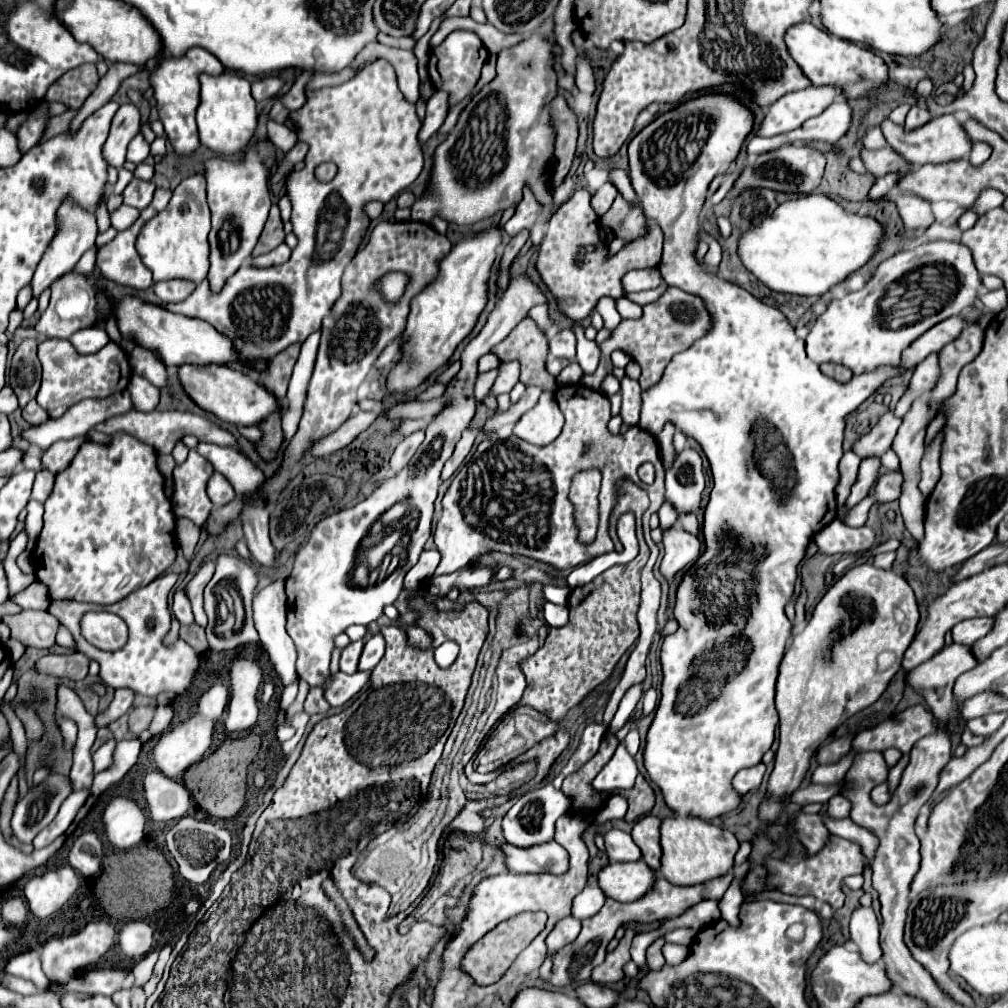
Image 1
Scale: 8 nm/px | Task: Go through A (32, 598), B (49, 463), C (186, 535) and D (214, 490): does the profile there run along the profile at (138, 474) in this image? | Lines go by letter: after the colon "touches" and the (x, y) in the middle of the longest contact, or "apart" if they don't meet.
A: touches (46, 586)
B: touches (71, 460)
C: touches (174, 533)
D: apart

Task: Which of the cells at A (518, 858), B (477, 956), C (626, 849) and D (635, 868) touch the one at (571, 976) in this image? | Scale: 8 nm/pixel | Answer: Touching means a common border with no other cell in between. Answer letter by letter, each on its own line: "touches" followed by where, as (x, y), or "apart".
A: apart
B: apart
C: apart
D: touches (636, 897)

